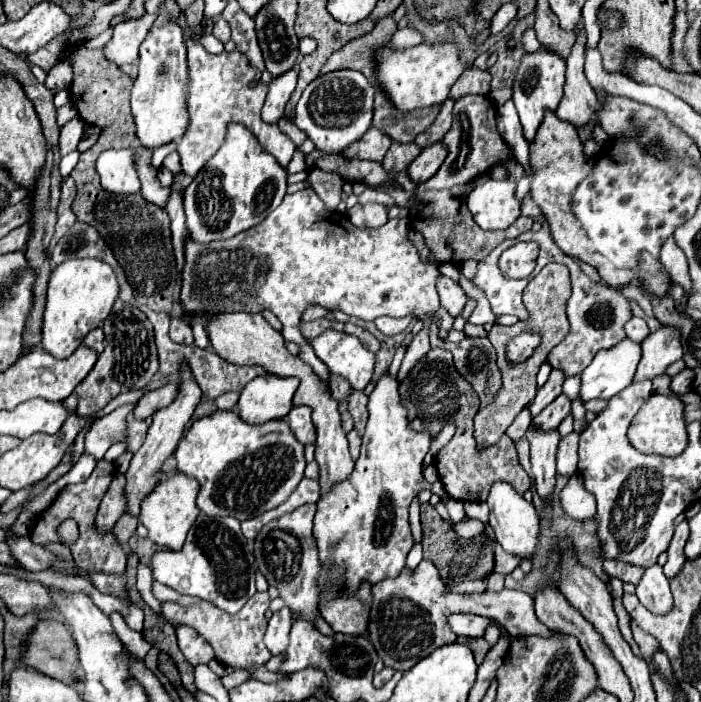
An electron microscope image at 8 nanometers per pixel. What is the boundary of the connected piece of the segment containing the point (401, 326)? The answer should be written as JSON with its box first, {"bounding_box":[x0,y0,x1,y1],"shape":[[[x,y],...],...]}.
{"bounding_box":[374,315,414,336],"shape":[[[413,315],[406,316],[404,318],[376,318],[374,324],[380,332],[388,334],[388,336],[394,336],[394,334],[400,334],[406,330],[406,326],[414,319]]]}

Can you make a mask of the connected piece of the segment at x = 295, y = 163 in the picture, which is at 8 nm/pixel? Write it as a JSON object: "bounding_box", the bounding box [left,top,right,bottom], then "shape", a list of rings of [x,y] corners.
{"bounding_box":[287,150,306,175],"shape":[[[296,150],[287,167],[287,173],[290,175],[303,170],[306,170],[305,155],[299,150]]]}

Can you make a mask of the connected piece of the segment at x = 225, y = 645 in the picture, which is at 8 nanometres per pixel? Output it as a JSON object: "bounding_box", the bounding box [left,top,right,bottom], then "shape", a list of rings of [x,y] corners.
{"bounding_box":[162,592,272,668],"shape":[[[266,592],[254,594],[240,612],[228,614],[220,608],[216,608],[210,602],[200,602],[194,606],[180,606],[176,602],[162,602],[162,616],[170,624],[184,624],[192,626],[204,640],[210,642],[210,646],[216,652],[216,660],[220,660],[224,666],[230,668],[260,668],[270,658],[272,652],[264,644],[264,632],[266,632],[266,618],[264,612],[268,610],[270,596]]]}

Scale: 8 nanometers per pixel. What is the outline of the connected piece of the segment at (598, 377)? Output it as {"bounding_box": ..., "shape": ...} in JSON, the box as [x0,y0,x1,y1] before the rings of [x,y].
{"bounding_box":[582,338,640,402],"shape":[[[624,338],[608,350],[600,350],[582,372],[582,402],[592,398],[612,398],[632,384],[640,362],[640,344]]]}

